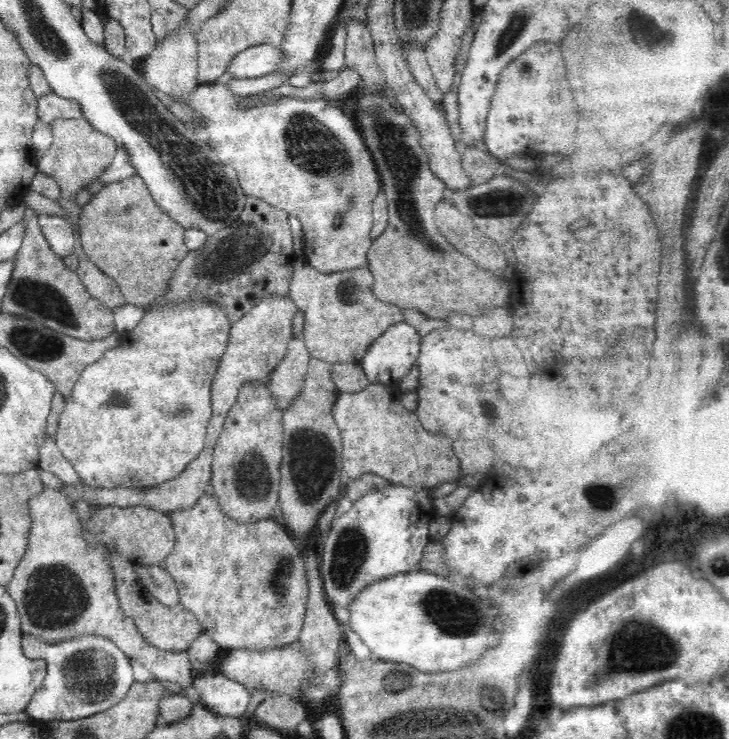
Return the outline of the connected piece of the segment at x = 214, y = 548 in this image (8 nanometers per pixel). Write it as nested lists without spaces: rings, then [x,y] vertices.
[[[210,490],[190,508],[170,511],[169,517],[175,532],[175,548],[165,559],[165,569],[180,591],[181,604],[200,621],[203,633],[228,651],[265,651],[296,644],[305,624],[309,600],[308,577],[300,548],[283,524],[272,518],[236,523],[222,511],[216,495],[212,495]]]

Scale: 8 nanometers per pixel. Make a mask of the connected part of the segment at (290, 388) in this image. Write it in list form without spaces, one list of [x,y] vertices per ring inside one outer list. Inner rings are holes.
[[[299,336],[288,344],[284,358],[271,372],[268,389],[276,398],[280,411],[284,412],[302,392],[310,359],[310,351],[302,336]]]

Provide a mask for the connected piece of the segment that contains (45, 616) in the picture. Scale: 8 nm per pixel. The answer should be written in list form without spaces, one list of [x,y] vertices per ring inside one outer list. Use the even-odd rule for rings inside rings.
[[[45,488],[30,497],[28,508],[32,519],[28,548],[7,587],[8,593],[16,602],[22,632],[32,634],[48,644],[58,644],[76,636],[102,636],[114,642],[129,659],[134,658],[143,664],[157,681],[176,684],[183,690],[193,685],[198,672],[192,668],[187,651],[161,651],[153,647],[140,635],[136,624],[124,615],[120,599],[116,595],[114,572],[107,560],[112,553],[103,544],[95,546],[84,539],[82,517],[74,509],[74,499],[64,491]]]

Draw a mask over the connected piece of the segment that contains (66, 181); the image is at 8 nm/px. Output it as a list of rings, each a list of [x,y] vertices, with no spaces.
[[[83,116],[80,118],[58,118],[51,125],[53,144],[48,152],[37,160],[37,172],[44,173],[60,185],[62,197],[56,201],[73,218],[71,222],[79,225],[82,208],[75,203],[76,196],[85,186],[97,179],[114,160],[117,153],[117,142],[108,135],[96,133],[96,129]]]

